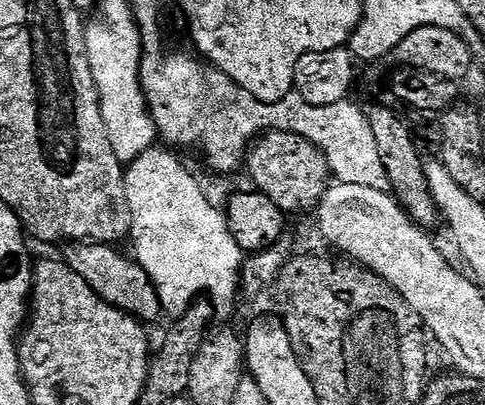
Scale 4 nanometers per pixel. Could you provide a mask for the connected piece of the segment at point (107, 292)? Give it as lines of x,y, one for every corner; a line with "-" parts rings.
71,242
66,245
65,259
73,274
81,274
85,282
89,282
92,290
105,302
109,302
114,308
120,308
122,312
128,312
140,322
155,320
161,316
159,295
145,270
139,265
139,261
118,252
118,247
98,242

